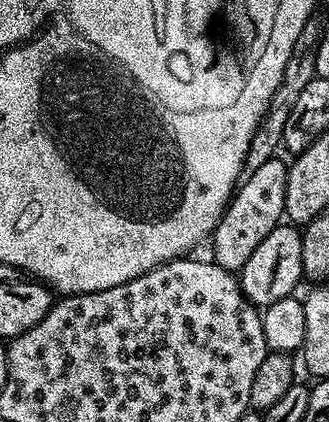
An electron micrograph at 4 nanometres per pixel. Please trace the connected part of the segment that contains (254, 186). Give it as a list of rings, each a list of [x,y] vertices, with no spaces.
[[[272,158],[265,162],[265,166],[246,173],[245,179],[232,195],[230,204],[216,225],[213,239],[210,241],[211,248],[215,251],[214,263],[226,272],[239,274],[257,246],[260,246],[266,236],[284,219],[287,169],[286,163],[282,164],[279,158]]]

